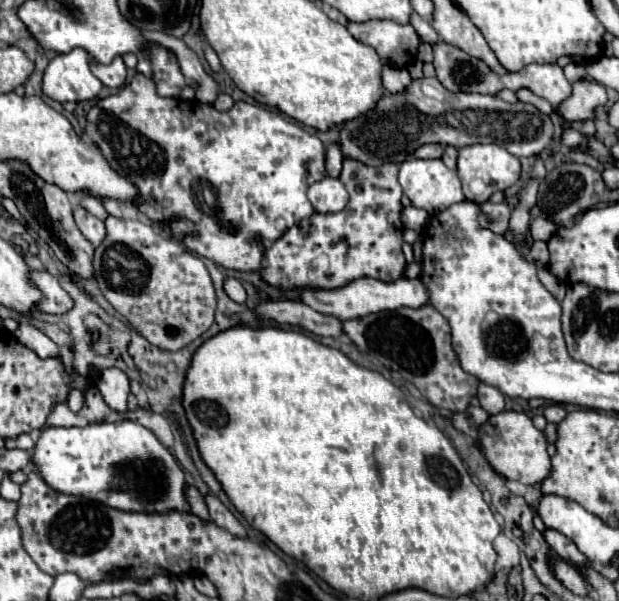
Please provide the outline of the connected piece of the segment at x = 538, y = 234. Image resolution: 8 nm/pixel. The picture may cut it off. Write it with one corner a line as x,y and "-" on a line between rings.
541,214
539,218
535,218
530,224
530,234
534,241
547,242
551,236
556,232
557,225
545,216

